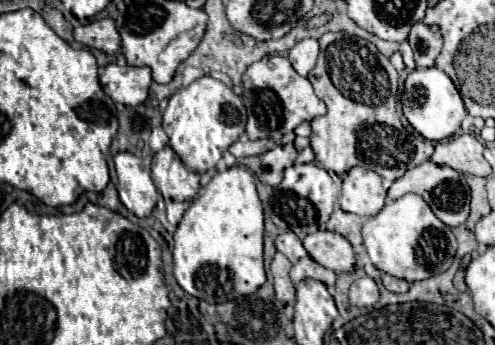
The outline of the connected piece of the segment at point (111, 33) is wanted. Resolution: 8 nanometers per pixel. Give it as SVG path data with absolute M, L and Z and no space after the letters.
M112 18L96 20L86 26L74 28L74 40L88 46L88 48L102 50L108 56L114 56L120 50L120 36L116 32Z

